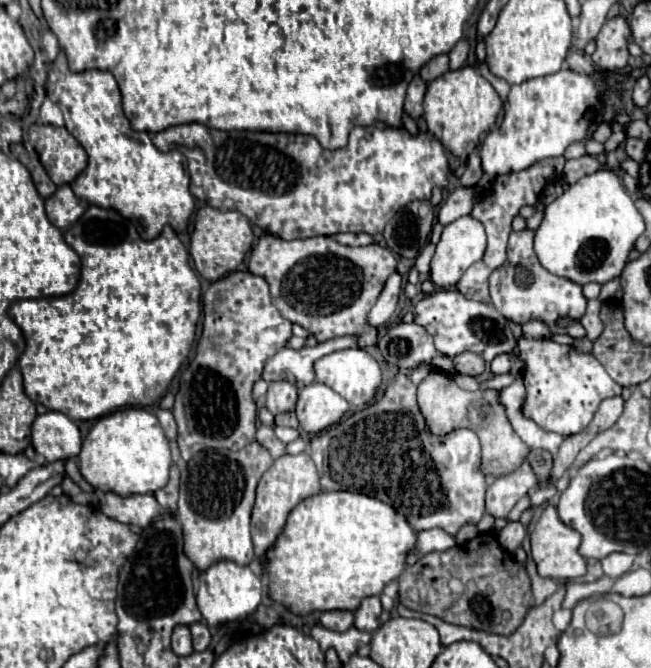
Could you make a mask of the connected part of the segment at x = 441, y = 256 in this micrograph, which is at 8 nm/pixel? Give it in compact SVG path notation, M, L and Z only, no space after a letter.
M464 215L456 221L448 223L442 231L442 237L436 245L436 253L434 253L432 263L430 263L430 281L440 289L454 287L460 281L460 277L464 275L464 271L472 263L482 259L484 249L486 249L486 233L484 233L484 227L482 227L480 221L476 221L470 215Z

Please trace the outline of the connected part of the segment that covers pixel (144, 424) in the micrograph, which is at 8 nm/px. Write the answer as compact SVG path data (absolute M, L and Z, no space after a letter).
M140 407L118 409L100 417L86 435L78 459L78 469L92 487L106 493L116 493L120 497L154 493L156 489L162 489L168 483L168 471L172 463L164 429L152 411Z

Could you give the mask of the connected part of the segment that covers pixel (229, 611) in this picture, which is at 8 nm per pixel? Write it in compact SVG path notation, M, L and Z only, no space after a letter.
M220 561L212 565L210 569L198 573L198 593L196 593L198 609L204 617L204 621L210 627L242 621L248 619L262 601L262 581L260 577L244 565L236 565L232 561Z

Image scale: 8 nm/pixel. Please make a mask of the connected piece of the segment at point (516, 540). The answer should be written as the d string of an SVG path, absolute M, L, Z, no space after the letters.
M510 521L500 533L498 533L498 539L500 539L500 545L514 553L520 545L522 545L522 539L526 537L526 527L520 523L520 521Z

